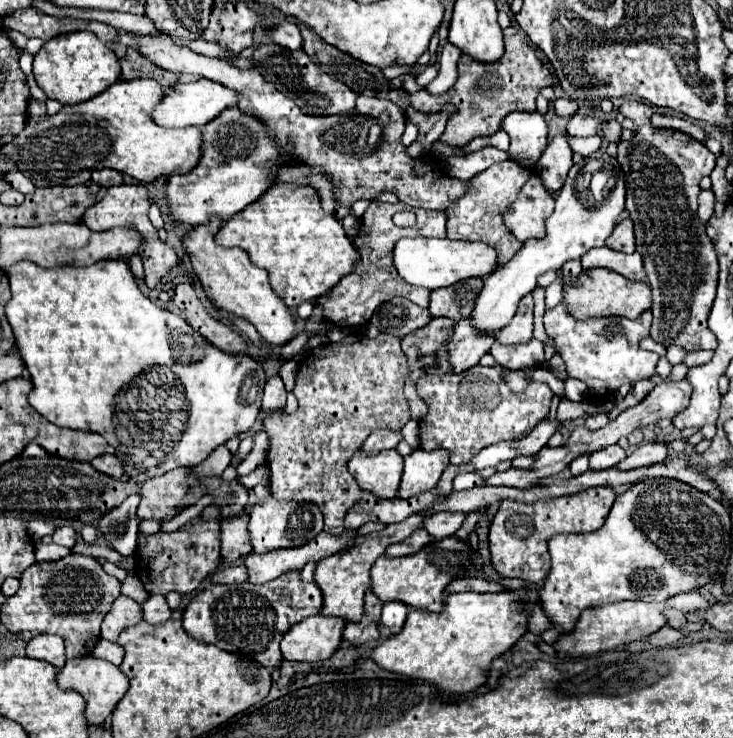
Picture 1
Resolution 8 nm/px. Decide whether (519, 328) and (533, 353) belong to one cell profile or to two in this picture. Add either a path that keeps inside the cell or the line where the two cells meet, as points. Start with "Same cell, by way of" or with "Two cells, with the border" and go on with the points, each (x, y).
Two cells, with the border (495, 340), (498, 341), (498, 343), (503, 343), (504, 345), (515, 345), (520, 343), (529, 343), (530, 341), (532, 341), (533, 338)

